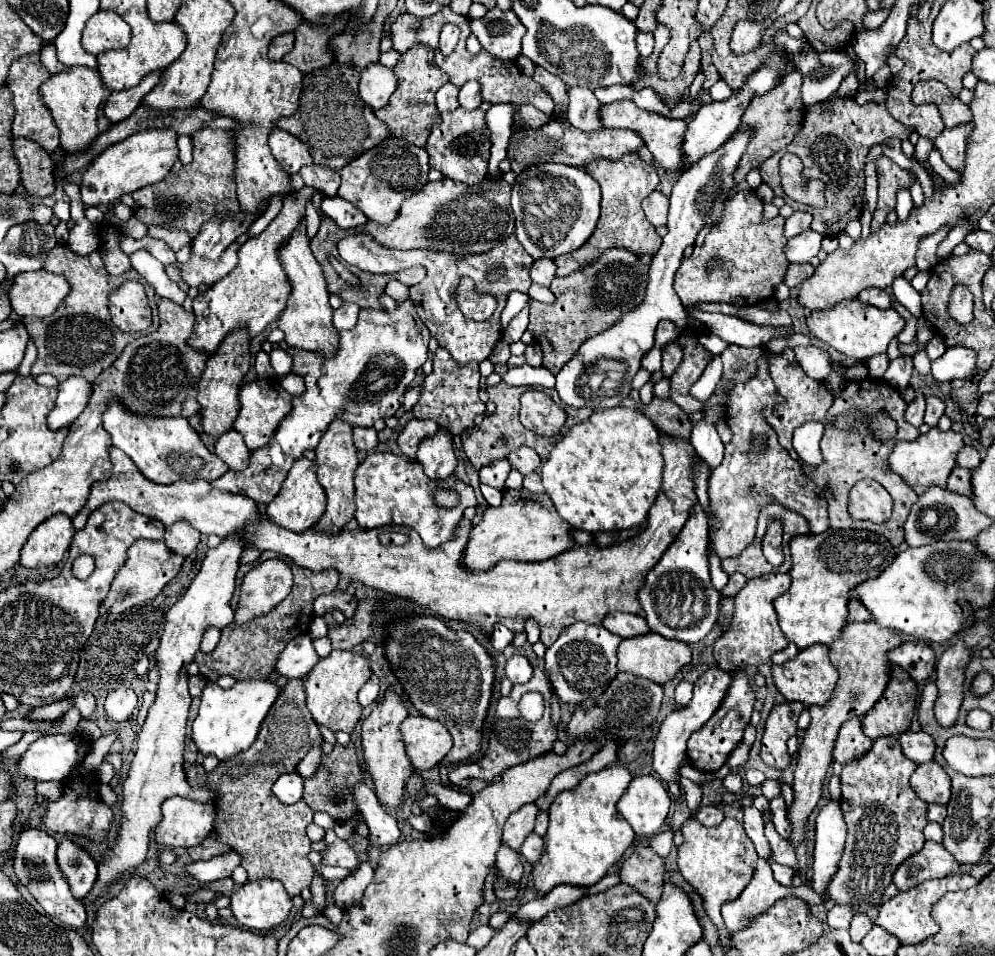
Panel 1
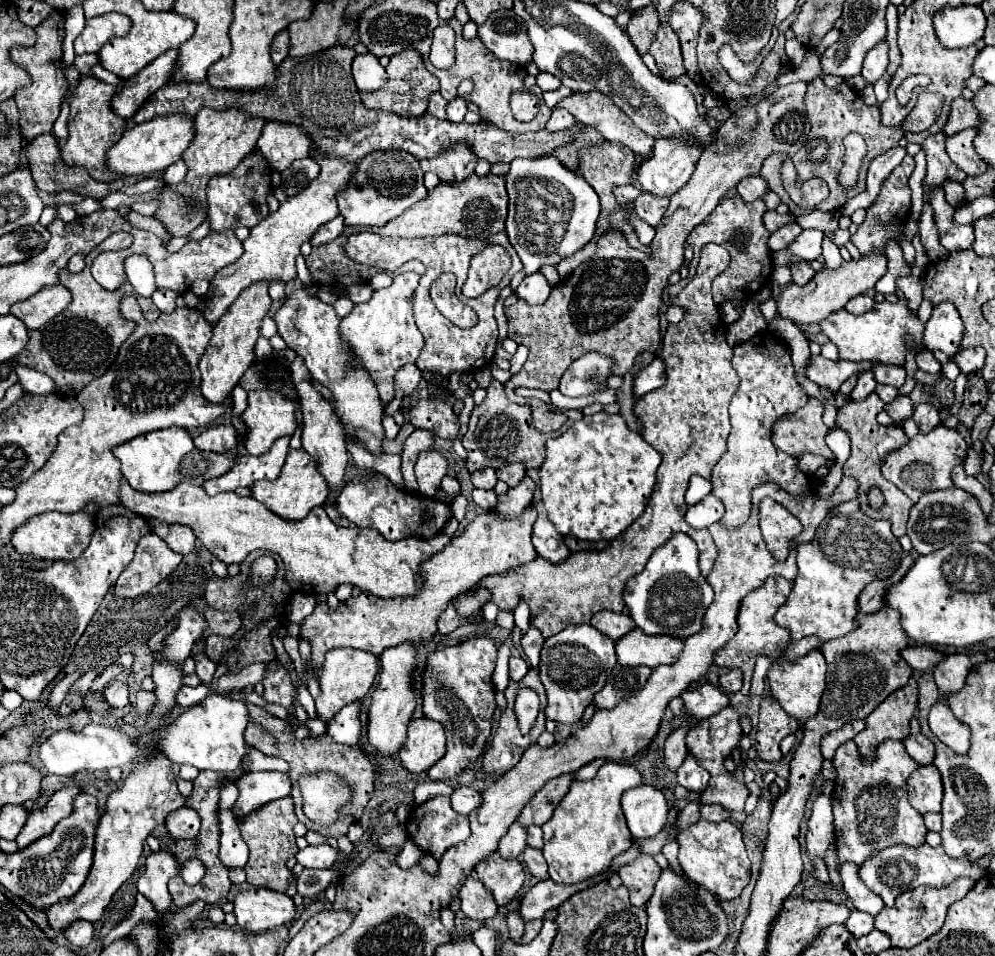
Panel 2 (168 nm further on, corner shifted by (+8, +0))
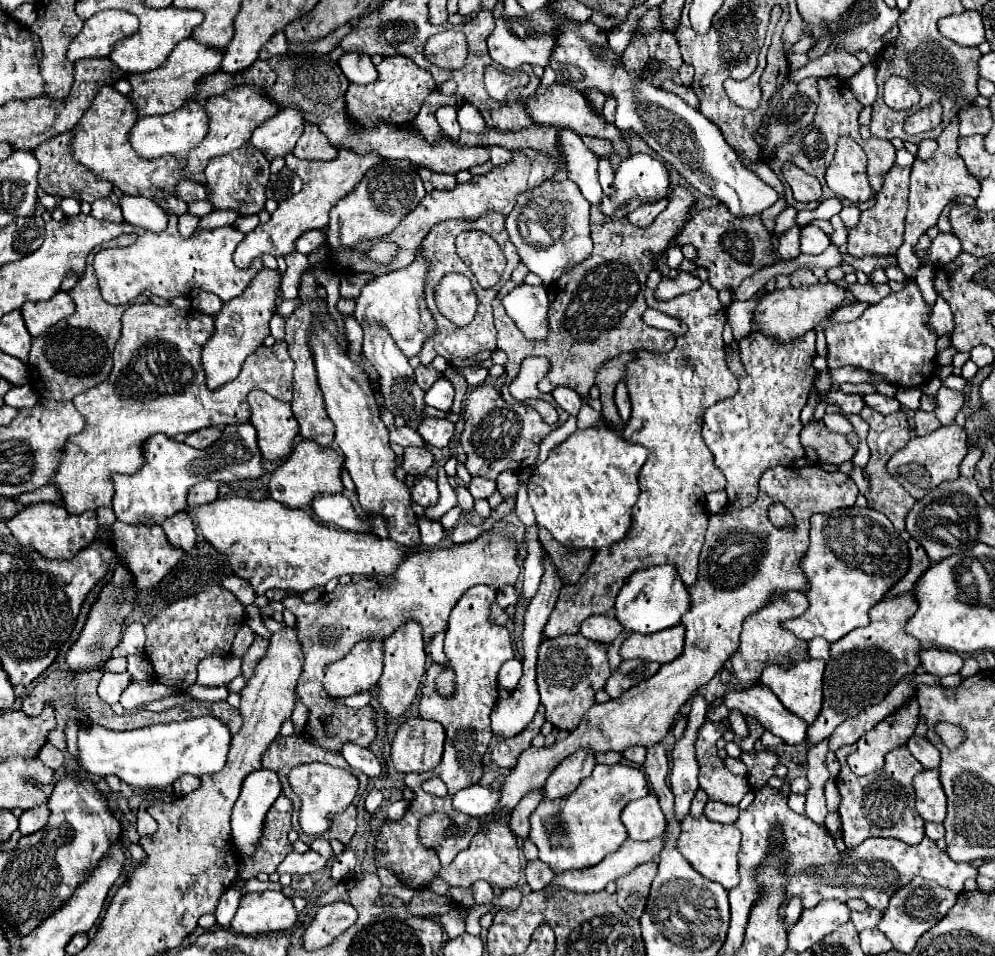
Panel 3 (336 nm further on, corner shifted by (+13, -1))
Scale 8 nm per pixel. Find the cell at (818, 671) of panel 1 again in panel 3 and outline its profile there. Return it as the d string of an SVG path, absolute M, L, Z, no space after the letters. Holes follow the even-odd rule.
M804 659L800 663L792 663L792 667L780 667L780 665L764 667L760 683L768 685L790 713L804 719L806 723L812 723L822 707L822 673L824 673L824 659Z

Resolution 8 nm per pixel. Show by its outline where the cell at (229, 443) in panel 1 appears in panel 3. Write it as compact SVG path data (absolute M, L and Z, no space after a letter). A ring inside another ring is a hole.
M206 427L206 429L200 429L200 431L194 431L186 437L186 445L194 447L194 449L206 449L210 447L218 437L222 435L222 431L218 427Z

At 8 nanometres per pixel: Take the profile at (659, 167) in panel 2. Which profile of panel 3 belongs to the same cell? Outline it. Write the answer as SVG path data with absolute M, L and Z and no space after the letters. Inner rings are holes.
M630 155L628 159L624 159L616 171L614 177L614 185L616 185L616 193L612 197L602 199L600 209L610 217L610 219L622 219L626 217L630 211L634 211L636 207L644 205L644 203L656 203L660 199L664 199L668 195L668 187L670 187L670 173L666 169L666 165L650 155Z

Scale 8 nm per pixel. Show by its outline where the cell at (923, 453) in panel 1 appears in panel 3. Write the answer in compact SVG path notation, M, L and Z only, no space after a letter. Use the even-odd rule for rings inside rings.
M956 423L948 427L938 427L936 431L928 433L926 437L914 437L908 441L908 445L900 451L896 451L890 461L886 463L886 471L894 475L894 479L914 497L922 499L928 491L936 489L944 481L958 479L958 465L968 453L966 443L966 431L964 427L958 427Z

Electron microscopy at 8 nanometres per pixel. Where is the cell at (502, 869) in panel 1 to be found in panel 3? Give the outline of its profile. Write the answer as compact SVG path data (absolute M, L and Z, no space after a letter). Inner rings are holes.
M542 789L540 791L534 791L530 795L526 795L518 805L516 809L510 813L510 831L518 837L518 839L526 839L528 837L528 819L532 815L532 811L538 807L540 803L540 797L542 795Z

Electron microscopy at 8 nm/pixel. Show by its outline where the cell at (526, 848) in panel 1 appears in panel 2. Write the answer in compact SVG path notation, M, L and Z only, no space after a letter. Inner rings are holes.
M527 846L527 848L525 848L525 852L523 852L523 860L525 860L525 864L527 864L529 872L531 872L535 878L539 878L539 880L547 880L547 878L549 878L547 862L545 862L545 858L543 858L541 850Z

